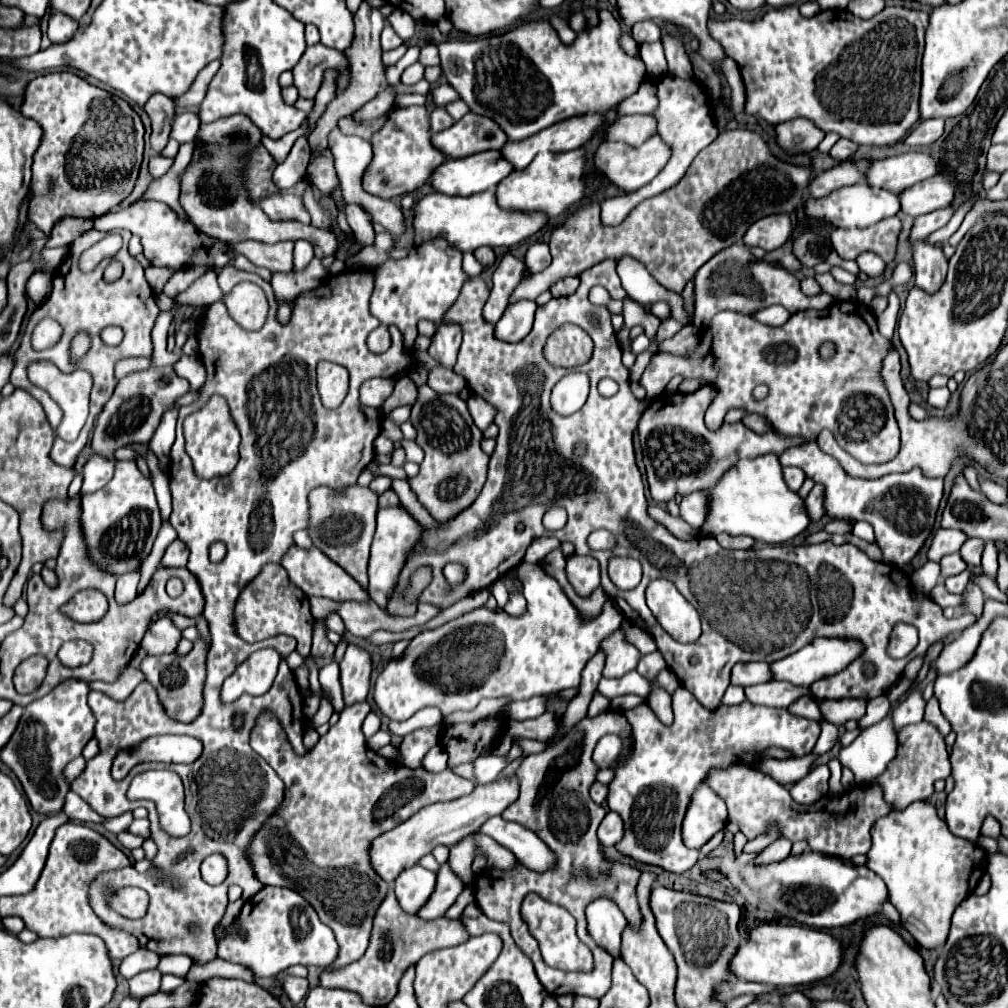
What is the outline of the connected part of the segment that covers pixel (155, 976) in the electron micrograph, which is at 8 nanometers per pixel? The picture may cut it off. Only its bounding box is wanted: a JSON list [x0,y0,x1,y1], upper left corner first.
[129,971,161,997]

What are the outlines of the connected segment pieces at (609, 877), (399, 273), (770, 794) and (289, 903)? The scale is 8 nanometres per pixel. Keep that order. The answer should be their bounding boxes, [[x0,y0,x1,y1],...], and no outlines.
[[475,711,643,999],[371,237,471,351],[707,765,891,861],[217,887,339,977]]

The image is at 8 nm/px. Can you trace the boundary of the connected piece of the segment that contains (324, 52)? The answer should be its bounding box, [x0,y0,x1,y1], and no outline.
[293,43,351,99]

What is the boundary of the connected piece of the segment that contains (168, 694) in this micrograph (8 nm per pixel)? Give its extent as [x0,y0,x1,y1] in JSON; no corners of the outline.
[141,639,207,721]

